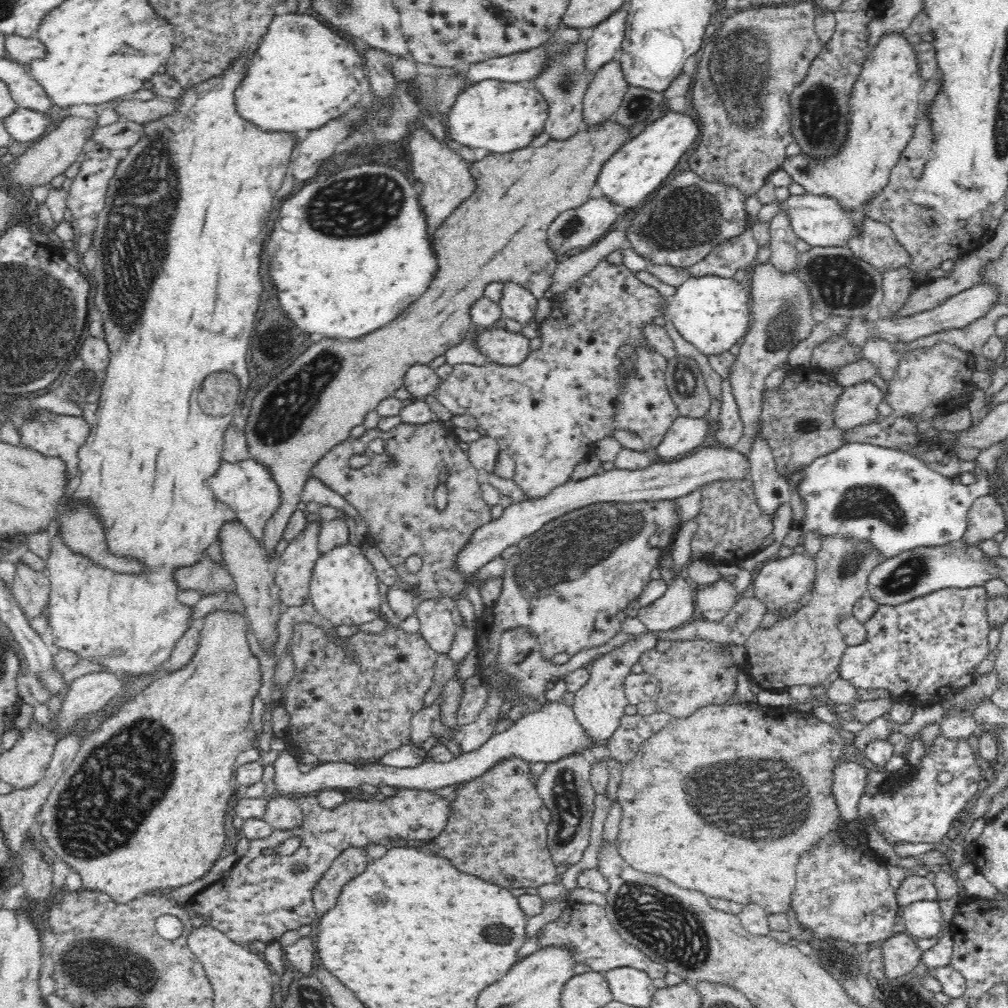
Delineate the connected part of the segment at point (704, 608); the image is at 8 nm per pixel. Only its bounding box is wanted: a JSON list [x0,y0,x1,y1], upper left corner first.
[695,580,738,621]

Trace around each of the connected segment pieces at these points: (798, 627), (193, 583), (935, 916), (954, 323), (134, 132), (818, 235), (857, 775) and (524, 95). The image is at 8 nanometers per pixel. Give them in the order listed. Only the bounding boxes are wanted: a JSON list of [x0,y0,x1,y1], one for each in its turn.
[[743,534,883,689],[171,554,236,596],[900,900,944,939],[842,284,997,346],[91,119,144,150],[780,194,862,246],[834,760,868,822],[443,80,548,154]]

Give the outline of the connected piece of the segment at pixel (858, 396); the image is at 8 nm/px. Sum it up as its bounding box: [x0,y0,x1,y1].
[834,379,882,430]

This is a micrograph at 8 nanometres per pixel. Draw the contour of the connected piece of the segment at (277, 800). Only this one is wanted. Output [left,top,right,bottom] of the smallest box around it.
[264,795,304,831]

